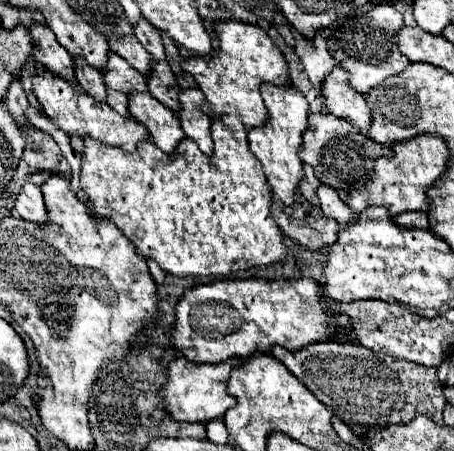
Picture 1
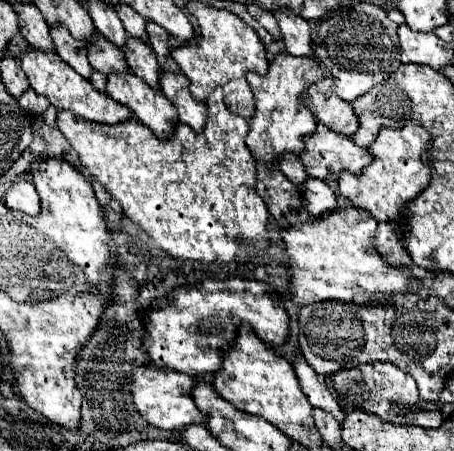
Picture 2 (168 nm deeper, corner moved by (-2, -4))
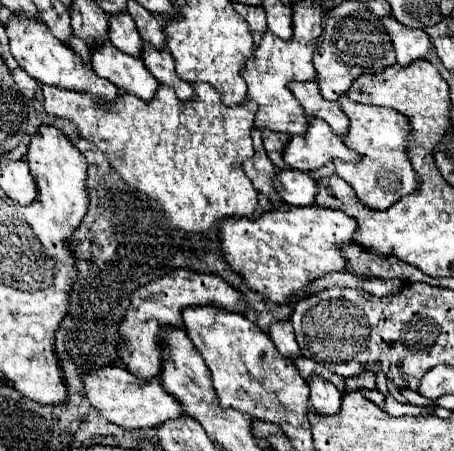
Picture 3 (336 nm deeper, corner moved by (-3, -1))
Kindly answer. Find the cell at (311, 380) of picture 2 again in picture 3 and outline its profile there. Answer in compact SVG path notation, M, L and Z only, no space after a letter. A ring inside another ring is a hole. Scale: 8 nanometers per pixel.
M277 322L277 324L273 324L271 330L269 330L269 336L271 336L271 340L273 340L275 346L277 346L277 350L279 350L283 356L287 356L287 358L291 358L291 356L301 356L299 346L297 346L297 340L295 340L295 336L293 336L291 322Z

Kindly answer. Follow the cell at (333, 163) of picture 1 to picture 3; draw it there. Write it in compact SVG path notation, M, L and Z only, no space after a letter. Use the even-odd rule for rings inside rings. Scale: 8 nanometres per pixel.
M311 118L307 134L289 140L283 160L295 170L311 172L333 160L359 162L359 154L351 150L343 138L333 134L325 120Z

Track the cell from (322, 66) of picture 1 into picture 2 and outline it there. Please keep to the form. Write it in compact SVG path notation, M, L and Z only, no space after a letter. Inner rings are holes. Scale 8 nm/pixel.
M278 9L274 11L274 17L278 21L282 41L286 45L286 51L296 57L312 57L312 27L306 19L294 15L290 9Z

